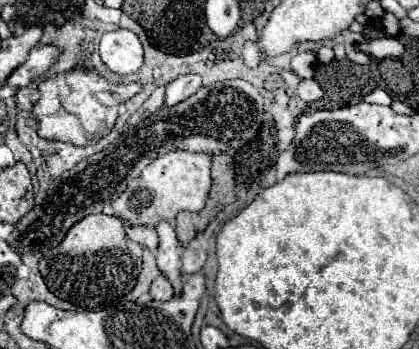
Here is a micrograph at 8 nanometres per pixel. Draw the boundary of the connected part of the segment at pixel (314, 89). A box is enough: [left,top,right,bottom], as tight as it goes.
[299,80,323,104]

